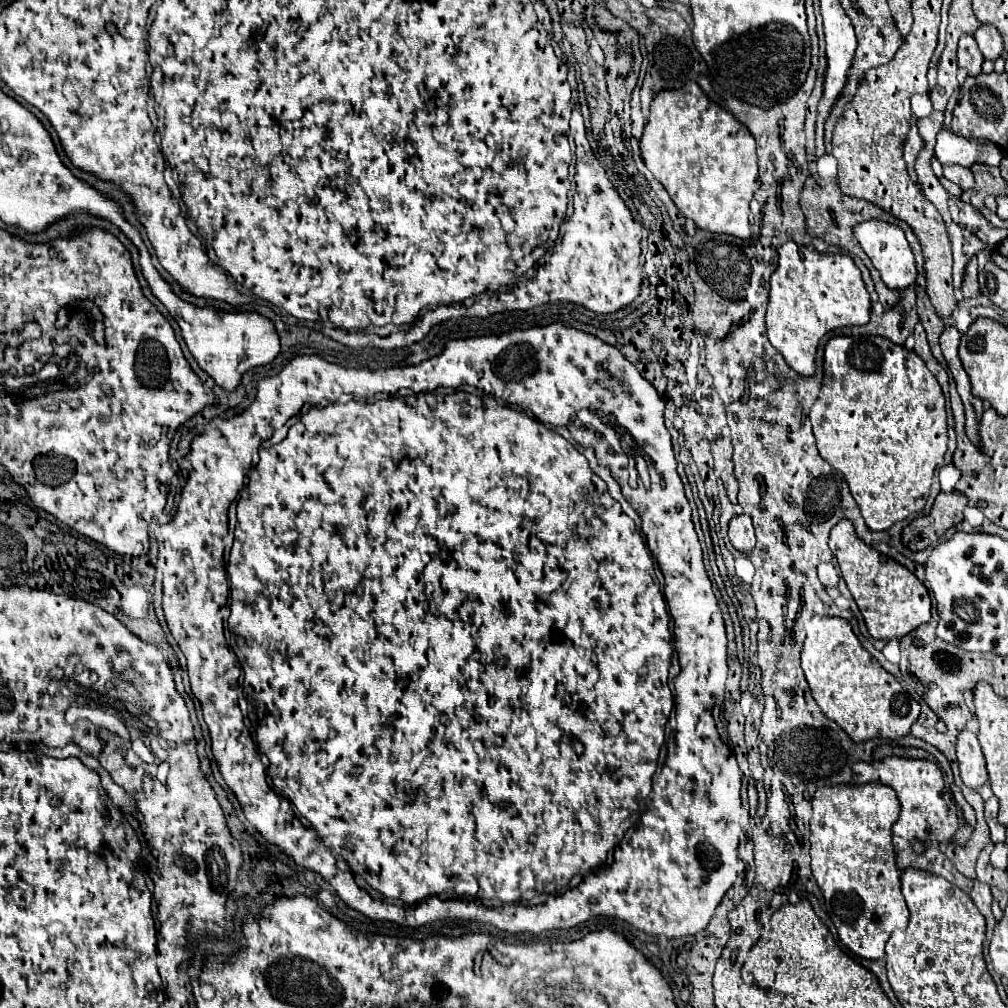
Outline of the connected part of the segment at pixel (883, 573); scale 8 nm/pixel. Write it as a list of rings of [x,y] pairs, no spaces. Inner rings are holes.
[[[842,519],[830,531],[830,549],[838,561],[842,577],[866,621],[874,639],[900,639],[930,619],[928,589],[896,559],[886,557],[858,539],[854,525]]]

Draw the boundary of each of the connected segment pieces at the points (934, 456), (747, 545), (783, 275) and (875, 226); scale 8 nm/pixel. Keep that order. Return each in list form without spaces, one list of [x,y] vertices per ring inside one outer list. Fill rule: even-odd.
[[[834,337],[824,349],[824,381],[810,411],[810,421],[820,455],[838,469],[872,531],[890,529],[910,513],[922,511],[932,477],[948,449],[946,399],[924,361],[886,337]]]
[[[734,515],[730,521],[730,529],[728,529],[728,537],[732,541],[732,545],[742,551],[742,553],[750,553],[756,547],[756,537],[754,537],[754,527],[748,515]]]
[[[788,241],[778,249],[778,257],[778,267],[770,277],[768,339],[796,373],[810,377],[816,371],[816,347],[828,331],[868,323],[872,307],[870,293],[866,291],[860,269],[848,255],[818,253]]]
[[[864,221],[854,227],[854,235],[856,235],[858,243],[862,245],[862,249],[866,251],[866,255],[872,259],[874,267],[880,271],[882,281],[886,283],[888,289],[902,291],[904,287],[916,283],[918,269],[916,269],[914,253],[910,249],[910,243],[906,241],[904,233],[900,231],[900,227],[894,227],[886,221]]]

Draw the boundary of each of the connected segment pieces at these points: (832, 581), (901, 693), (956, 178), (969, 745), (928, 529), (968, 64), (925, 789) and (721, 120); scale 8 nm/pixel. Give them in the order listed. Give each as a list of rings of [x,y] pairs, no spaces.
[[[820,563],[818,565],[818,579],[824,587],[836,587],[838,585],[838,571],[830,563]]]
[[[814,615],[806,623],[802,669],[822,713],[836,721],[856,743],[876,737],[896,741],[910,733],[920,715],[920,703],[860,645],[850,623],[842,617]]]
[[[946,165],[946,167],[944,167],[944,177],[946,177],[946,179],[950,179],[952,183],[956,183],[958,187],[962,187],[964,191],[968,191],[968,189],[972,189],[972,187],[976,185],[972,171],[970,171],[970,169],[966,169],[966,167]]]
[[[964,729],[958,735],[956,757],[958,757],[960,777],[964,785],[970,789],[980,789],[988,781],[988,773],[986,773],[986,761],[984,761],[976,733]]]
[[[958,491],[952,493],[938,493],[932,509],[922,519],[918,517],[914,523],[902,531],[902,543],[912,549],[920,551],[934,543],[934,539],[942,537],[950,527],[962,523],[966,497]]]
[[[962,35],[958,43],[958,65],[968,71],[968,75],[976,77],[982,73],[982,53],[978,51],[978,43],[972,35]]]
[[[886,757],[874,763],[854,763],[854,781],[856,783],[884,783],[892,787],[900,799],[902,811],[898,821],[892,827],[892,833],[922,843],[950,843],[958,831],[958,805],[944,783],[944,775],[934,761],[928,759],[904,759],[904,757]]]
[[[698,83],[660,91],[652,105],[640,151],[646,167],[668,191],[680,213],[710,233],[750,237],[750,201],[758,185],[756,141],[726,109],[712,103]]]

